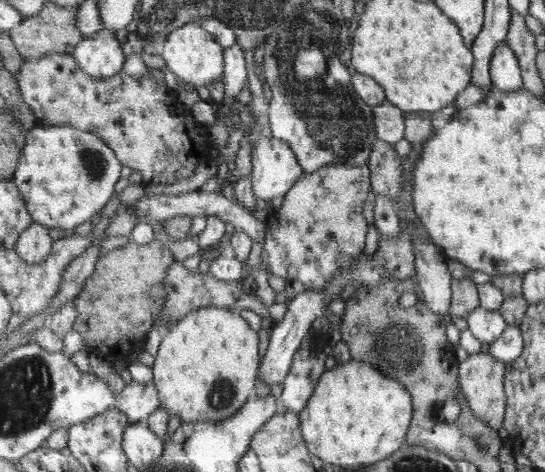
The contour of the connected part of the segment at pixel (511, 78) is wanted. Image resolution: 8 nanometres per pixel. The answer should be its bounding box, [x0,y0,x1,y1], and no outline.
[490,41,524,92]

